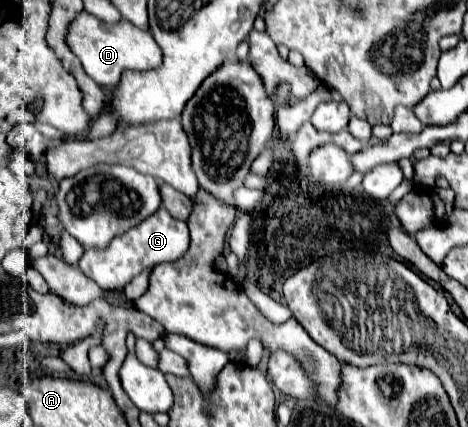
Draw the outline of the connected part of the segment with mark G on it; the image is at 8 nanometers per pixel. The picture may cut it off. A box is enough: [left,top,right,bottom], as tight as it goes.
[79,208,189,290]

